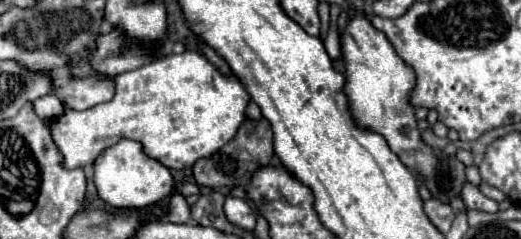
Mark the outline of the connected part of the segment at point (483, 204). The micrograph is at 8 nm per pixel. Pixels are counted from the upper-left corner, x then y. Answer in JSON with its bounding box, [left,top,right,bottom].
[462,183,498,213]

